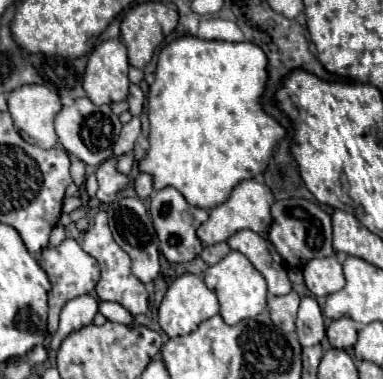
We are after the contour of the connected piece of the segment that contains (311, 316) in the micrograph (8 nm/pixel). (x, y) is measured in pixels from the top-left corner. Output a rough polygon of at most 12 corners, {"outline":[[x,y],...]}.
{"outline":[[313,296],[301,298],[297,338],[315,346],[325,338],[325,320]]}

